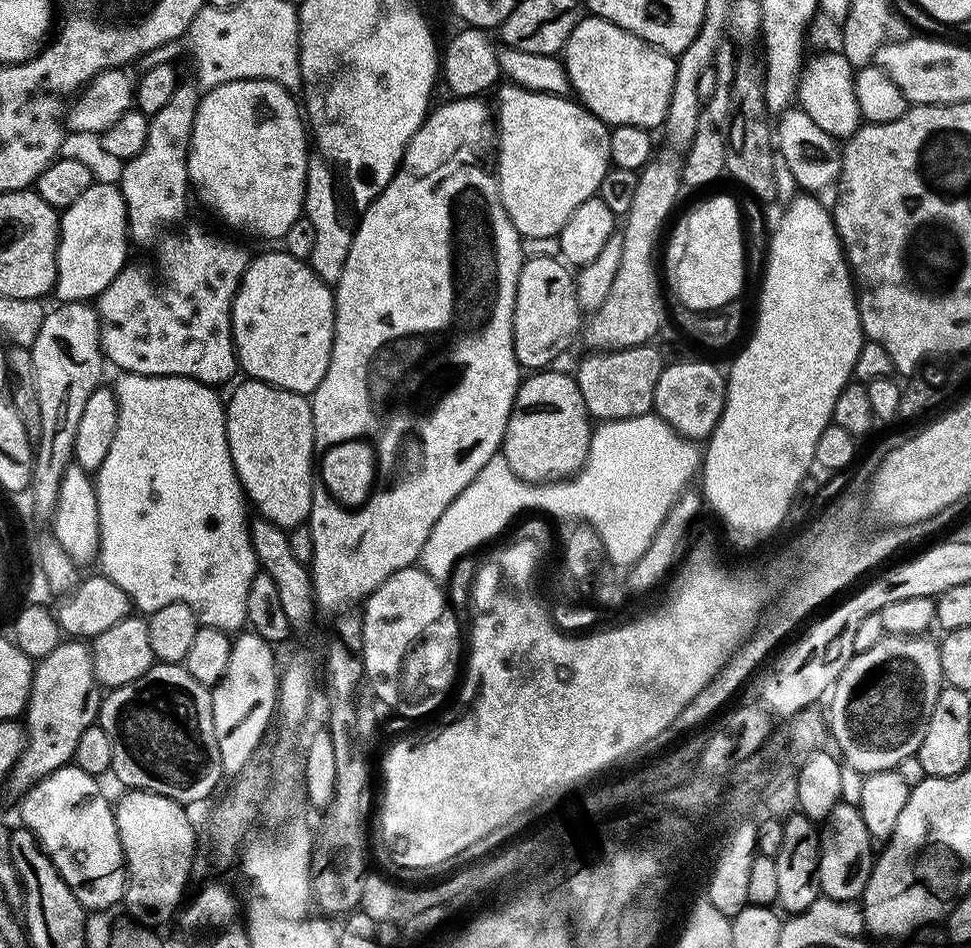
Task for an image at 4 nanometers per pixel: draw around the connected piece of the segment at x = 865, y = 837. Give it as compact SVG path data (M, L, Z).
M843 802L836 804L834 810L830 810L828 819L823 821L820 834L820 861L818 862L819 891L830 900L859 901L866 890L866 882L870 882L873 863L874 841L870 838L870 830L866 830L866 822L862 822L862 814L859 807Z

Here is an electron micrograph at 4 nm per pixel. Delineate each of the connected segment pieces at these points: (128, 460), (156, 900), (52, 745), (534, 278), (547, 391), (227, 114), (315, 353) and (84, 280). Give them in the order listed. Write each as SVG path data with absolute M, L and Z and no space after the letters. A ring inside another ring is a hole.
M132 374L127 379L128 384L118 385L116 396L114 395L114 427L110 438L110 454L106 454L106 462L102 462L99 472L94 476L98 498L98 522L100 523L99 571L111 578L114 586L122 586L122 590L126 590L133 605L141 613L151 614L162 610L162 606L170 606L170 602L182 602L190 606L190 610L194 610L194 614L203 627L217 628L229 634L239 633L248 623L246 594L250 594L250 582L256 577L258 565L252 539L248 533L250 520L249 517L244 517L246 497L240 487L240 480L236 477L236 467L232 461L230 446L226 446L225 397L213 388L199 384L195 375Z
M137 788L123 794L125 796L114 804L126 865L122 904L128 907L127 915L136 923L159 929L160 924L181 911L184 887L188 888L190 884L188 876L195 856L197 829L188 817L189 809L174 802L174 798L162 798L162 794Z
M61 639L50 654L38 661L32 673L28 706L22 716L26 725L24 749L6 781L13 798L23 796L54 770L73 763L78 740L88 727L97 723L101 699L102 688L94 674L92 649L83 639Z
M528 260L525 264L523 261L516 269L508 319L508 345L513 365L521 369L532 368L550 359L559 348L561 351L567 345L577 324L578 316L572 305L565 269L548 260Z
M548 376L545 380L532 380L523 388L524 385L512 397L500 435L502 455L510 470L514 470L518 479L526 480L530 484L555 482L571 477L584 467L584 459L588 457L588 447L593 439L588 433L590 428L585 421L584 411L580 409L575 387L569 381L567 384L556 376Z
M266 77L231 81L207 93L208 101L196 114L192 151L192 180L200 183L230 215L264 232L283 232L294 218L305 215L316 174L315 141L308 109L298 92L277 79Z
M261 259L248 277L240 297L240 349L244 352L245 365L263 380L292 392L315 394L322 382L326 382L332 356L336 353L336 302L333 293L323 288L301 261L283 259Z
M97 179L86 198L67 213L68 243L64 254L62 295L68 302L91 301L93 296L106 290L114 278L118 278L122 266L134 252L133 215L132 203L119 179Z

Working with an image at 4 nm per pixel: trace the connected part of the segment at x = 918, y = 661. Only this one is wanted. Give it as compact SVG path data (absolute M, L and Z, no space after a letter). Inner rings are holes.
M886 634L870 650L855 653L852 661L836 680L830 691L832 701L826 709L827 731L831 739L836 739L840 747L839 755L844 764L854 766L854 770L865 774L881 772L891 768L899 769L902 758L917 755L926 736L931 712L938 702L939 692L944 684L940 646L927 635L894 636Z

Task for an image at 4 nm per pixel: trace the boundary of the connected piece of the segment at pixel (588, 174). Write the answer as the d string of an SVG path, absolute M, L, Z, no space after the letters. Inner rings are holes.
M563 91L559 92L528 92L524 94L521 100L516 100L512 104L512 109L507 109L506 119L502 124L502 140L504 136L504 149L500 152L500 176L498 175L498 191L500 193L500 201L504 207L506 218L510 222L512 231L516 233L521 241L524 240L552 240L555 241L560 235L562 226L566 226L566 218L570 218L570 214L574 214L574 206L578 206L578 202L582 202L586 198L597 195L601 182L604 180L606 173L610 168L608 155L608 147L610 146L610 128L603 120L599 120L597 116L588 109L587 106L580 101L579 96L575 94L567 94L564 96Z

